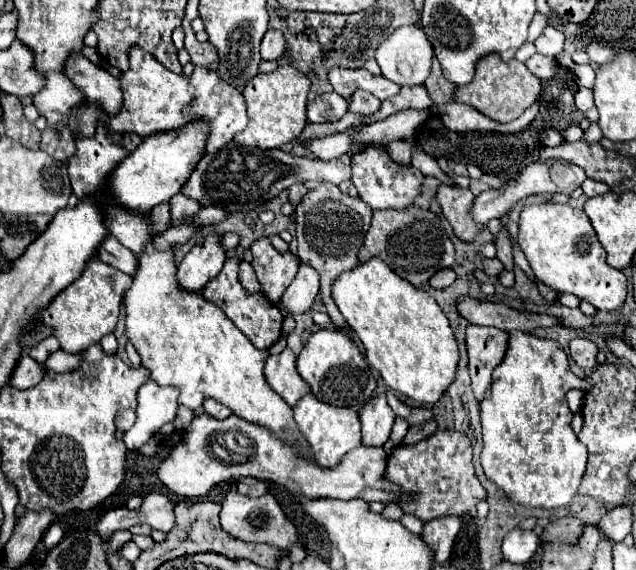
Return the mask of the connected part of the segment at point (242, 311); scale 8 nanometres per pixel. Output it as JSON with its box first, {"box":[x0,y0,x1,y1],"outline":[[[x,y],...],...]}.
{"box":[202,258,284,350],"outline":[[[228,258],[224,268],[222,268],[222,272],[204,286],[202,294],[208,300],[212,300],[214,304],[218,304],[224,310],[224,314],[248,336],[248,340],[258,350],[268,350],[280,338],[284,316],[282,316],[282,312],[274,304],[268,302],[268,298],[264,294],[260,294],[260,292],[258,294],[248,294],[242,288],[242,284],[238,280],[238,264],[240,264],[238,258]]]}

